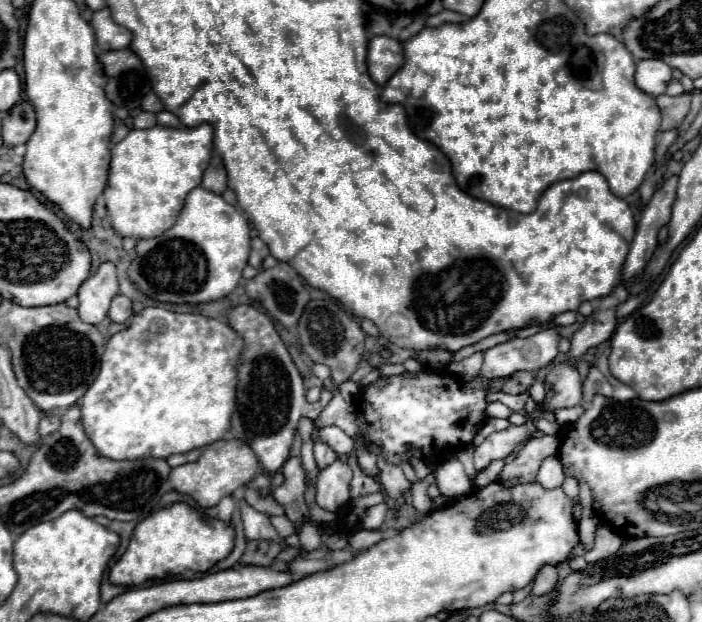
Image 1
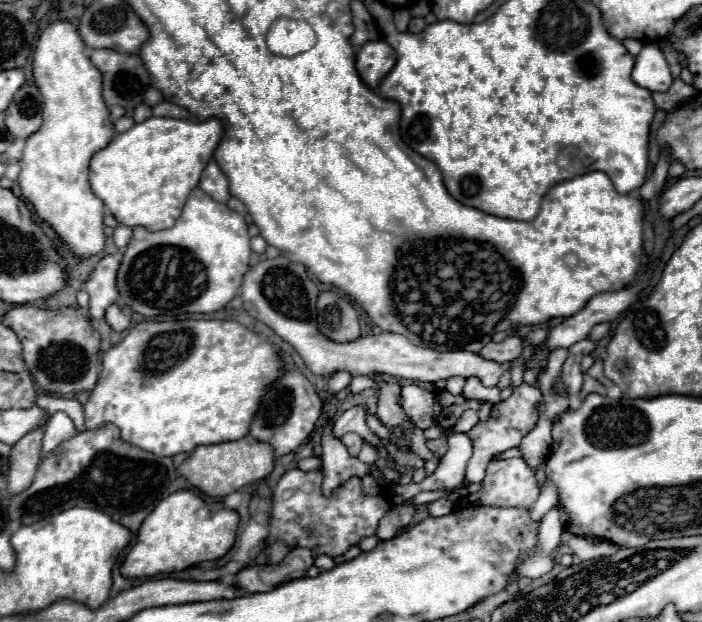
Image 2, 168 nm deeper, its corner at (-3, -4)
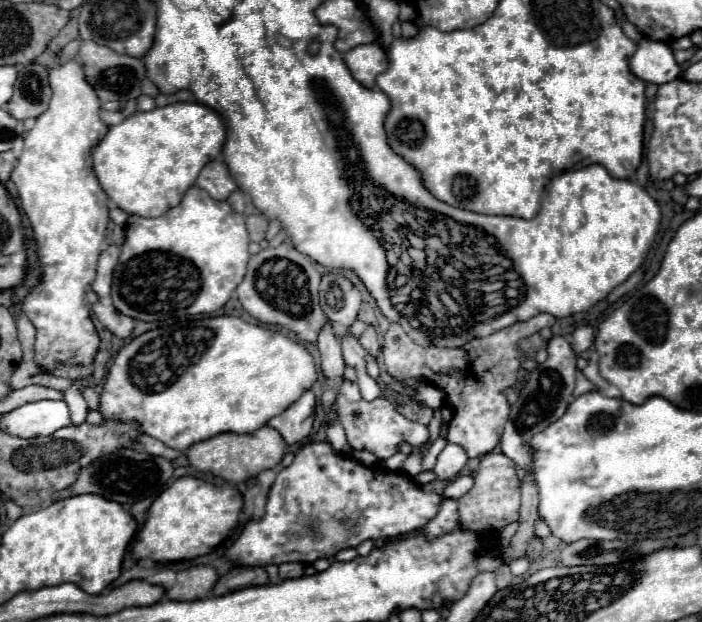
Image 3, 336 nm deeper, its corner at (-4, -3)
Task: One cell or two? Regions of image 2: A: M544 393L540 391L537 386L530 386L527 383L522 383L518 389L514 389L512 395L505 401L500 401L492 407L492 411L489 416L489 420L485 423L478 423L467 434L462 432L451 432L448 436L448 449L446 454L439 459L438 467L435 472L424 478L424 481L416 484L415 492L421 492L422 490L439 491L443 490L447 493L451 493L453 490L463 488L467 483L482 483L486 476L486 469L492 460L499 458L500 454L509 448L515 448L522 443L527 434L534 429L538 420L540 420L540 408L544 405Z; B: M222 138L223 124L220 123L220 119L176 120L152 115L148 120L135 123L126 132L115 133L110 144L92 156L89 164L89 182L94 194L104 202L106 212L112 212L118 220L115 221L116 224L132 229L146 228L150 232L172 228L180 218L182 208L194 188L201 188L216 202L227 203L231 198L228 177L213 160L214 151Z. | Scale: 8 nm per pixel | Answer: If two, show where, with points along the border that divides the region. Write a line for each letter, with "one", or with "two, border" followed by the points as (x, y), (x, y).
A: two, border (467, 434), (472, 441), (472, 453), (465, 465), (464, 471), (467, 482)
B: two, border (212, 159), (206, 164), (200, 174), (199, 186)

